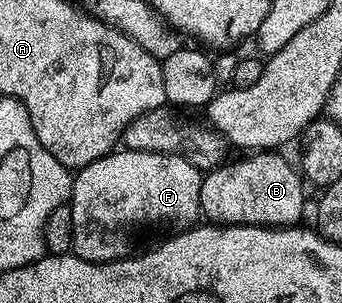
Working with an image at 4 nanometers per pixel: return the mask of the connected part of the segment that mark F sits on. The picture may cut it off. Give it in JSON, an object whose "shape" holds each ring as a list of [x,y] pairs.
{"shape":[[[123,149],[122,154],[111,152],[100,160],[77,171],[72,178],[69,205],[73,209],[73,253],[89,262],[116,262],[127,257],[134,246],[134,234],[153,226],[174,226],[175,231],[189,230],[199,221],[200,184],[204,174],[179,154],[157,154]]]}

